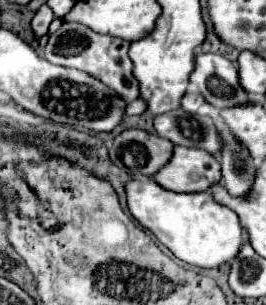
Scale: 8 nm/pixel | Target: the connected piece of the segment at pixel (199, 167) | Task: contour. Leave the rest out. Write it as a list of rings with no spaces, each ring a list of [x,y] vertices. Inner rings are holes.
[[[175,146],[169,164],[165,164],[153,180],[175,192],[203,192],[221,180],[221,166],[219,160],[205,150]]]

